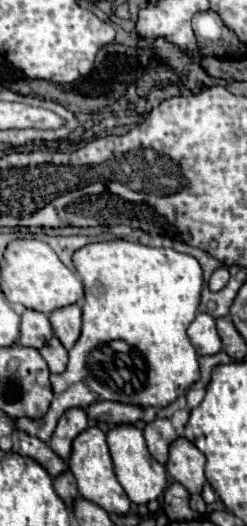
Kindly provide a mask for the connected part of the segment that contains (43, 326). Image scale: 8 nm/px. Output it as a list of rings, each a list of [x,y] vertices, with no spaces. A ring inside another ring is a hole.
[[[26,309],[22,313],[22,325],[20,325],[20,343],[24,347],[42,349],[44,343],[52,339],[52,325],[50,319],[34,309]]]

